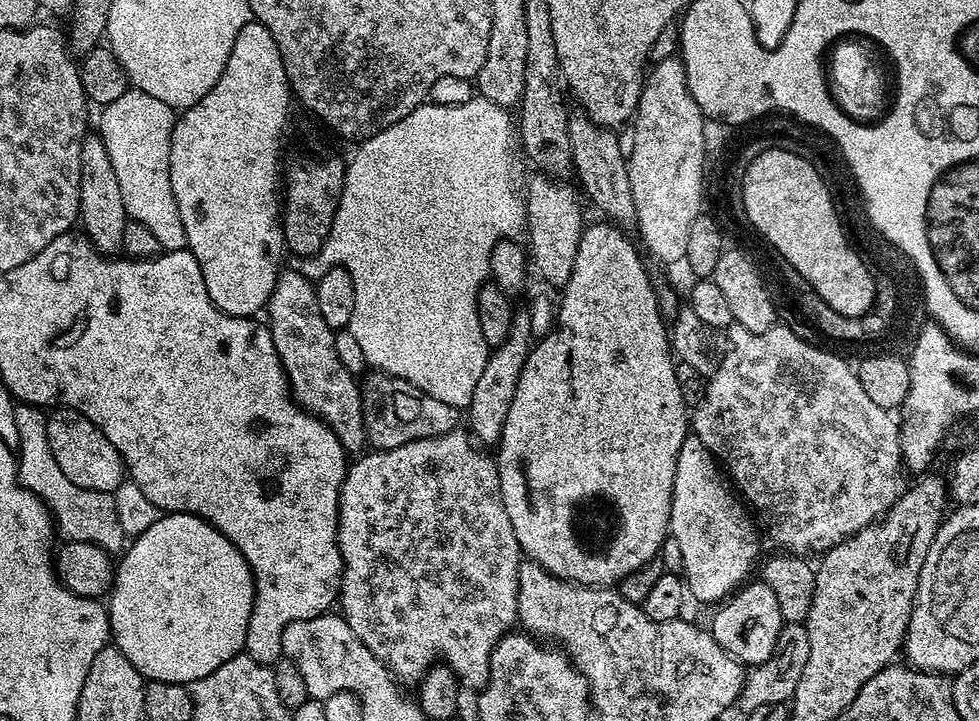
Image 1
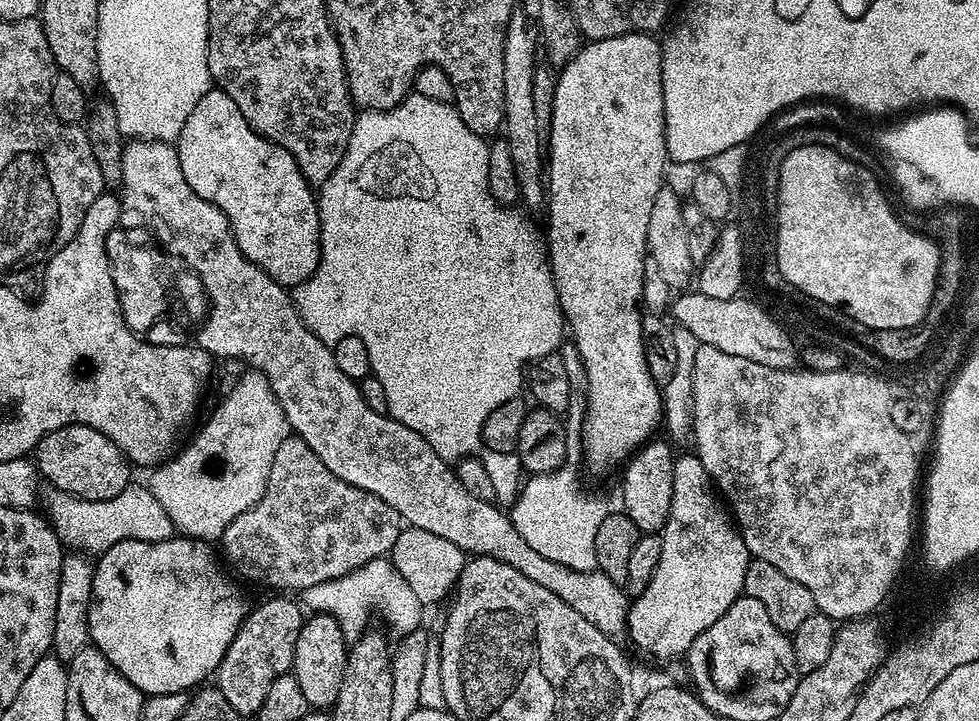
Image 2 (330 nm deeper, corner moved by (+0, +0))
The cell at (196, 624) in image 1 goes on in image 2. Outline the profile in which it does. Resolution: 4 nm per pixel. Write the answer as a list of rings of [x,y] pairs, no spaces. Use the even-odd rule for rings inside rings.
[[[183,534],[173,535],[172,539],[163,540],[162,542],[123,540],[114,546],[110,546],[110,550],[99,553],[98,559],[95,561],[92,601],[89,606],[89,641],[139,692],[143,692],[148,696],[188,692],[197,686],[203,685],[207,681],[204,679],[207,676],[209,679],[220,667],[222,658],[228,653],[230,642],[234,642],[240,625],[244,623],[244,618],[250,611],[249,605],[244,605],[244,596],[240,593],[239,586],[220,569],[215,554],[208,548],[211,547],[205,541],[193,540]]]

